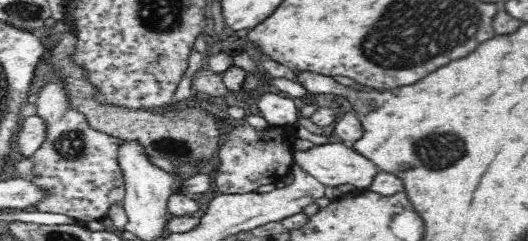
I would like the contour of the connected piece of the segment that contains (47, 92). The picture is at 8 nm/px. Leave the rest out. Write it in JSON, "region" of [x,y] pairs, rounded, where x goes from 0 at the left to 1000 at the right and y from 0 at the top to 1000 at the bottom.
{"region":[[[100,328],[81,365],[66,444],[66,473],[85,506],[85,585],[51,656],[66,726],[55,751],[81,797],[81,826],[61,867],[119,884],[144,917],[189,917],[205,896],[210,855],[233,859],[237,763],[223,651],[237,585],[182,552],[157,473],[129,444],[129,390],[112,332]]]}

